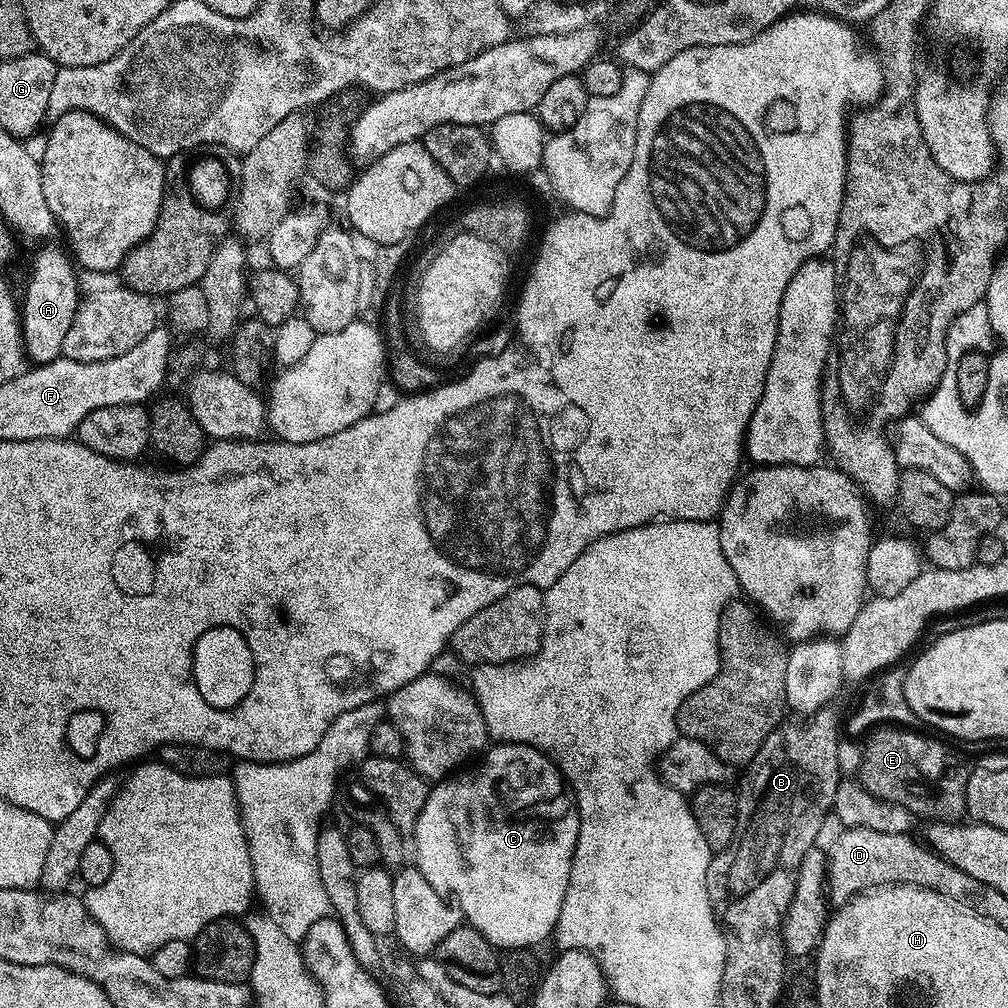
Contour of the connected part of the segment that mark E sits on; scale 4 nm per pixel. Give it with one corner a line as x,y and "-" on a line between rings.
880,726
863,741
864,757
860,760
858,773
860,785
870,790
870,794
910,810
913,817
925,816
928,822
959,821
968,811
966,782
969,769
944,760
943,750
934,741
912,731
916,730

